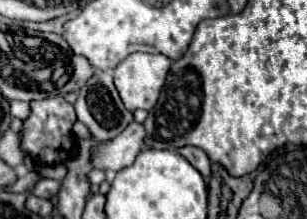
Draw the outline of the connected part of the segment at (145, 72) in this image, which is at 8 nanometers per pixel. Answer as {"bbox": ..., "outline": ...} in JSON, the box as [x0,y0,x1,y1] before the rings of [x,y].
{"bbox":[115,52,171,110],"outline":[[[133,52],[115,68],[115,86],[127,110],[151,110],[165,84],[171,60],[163,54]]]}

